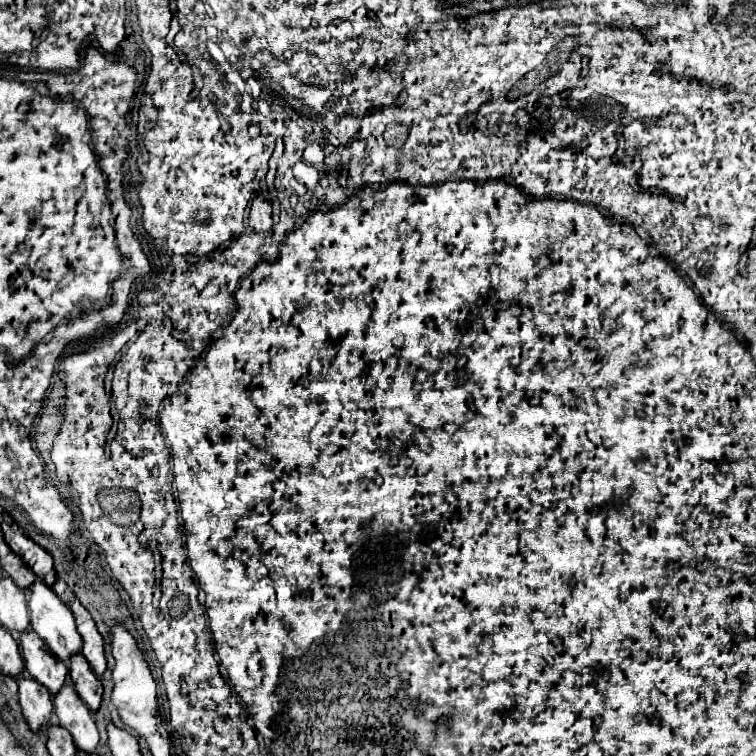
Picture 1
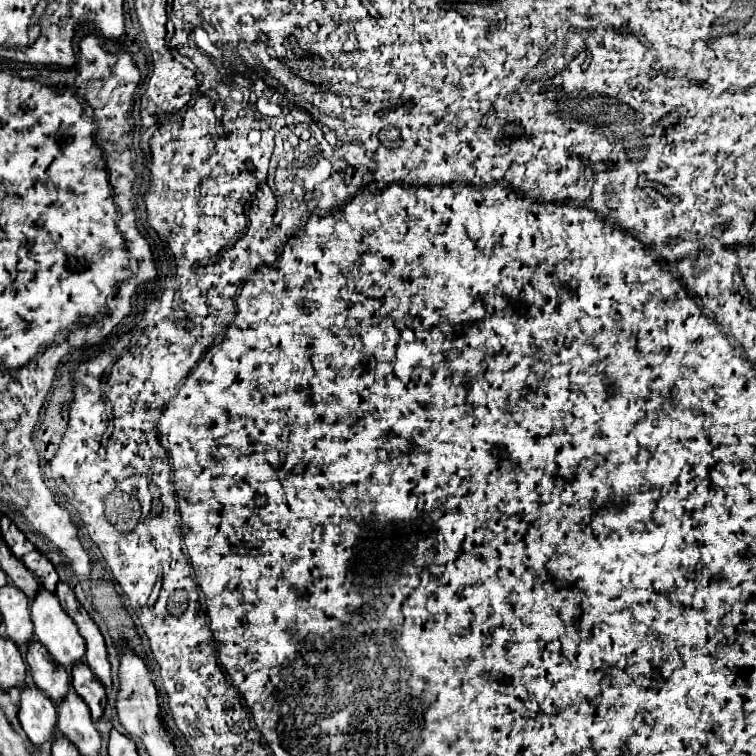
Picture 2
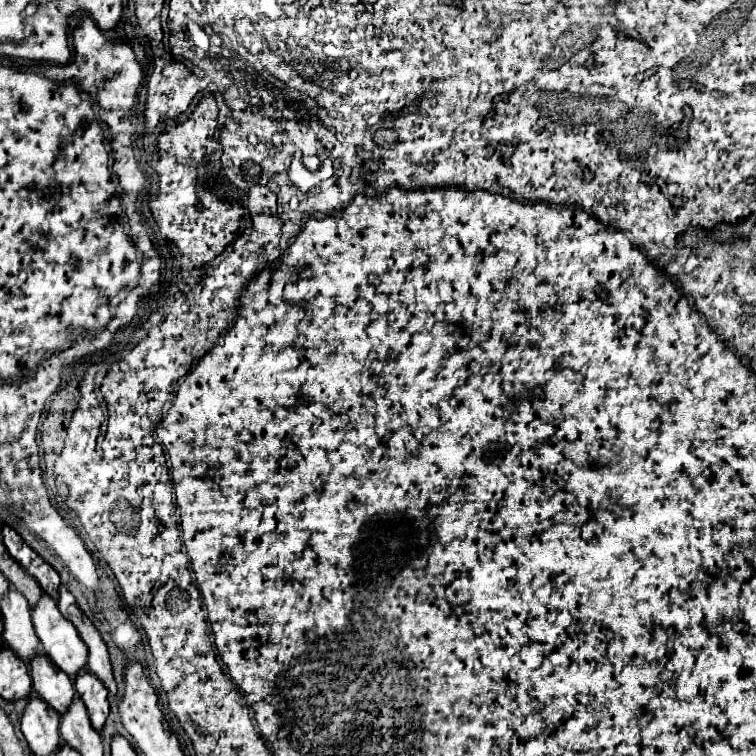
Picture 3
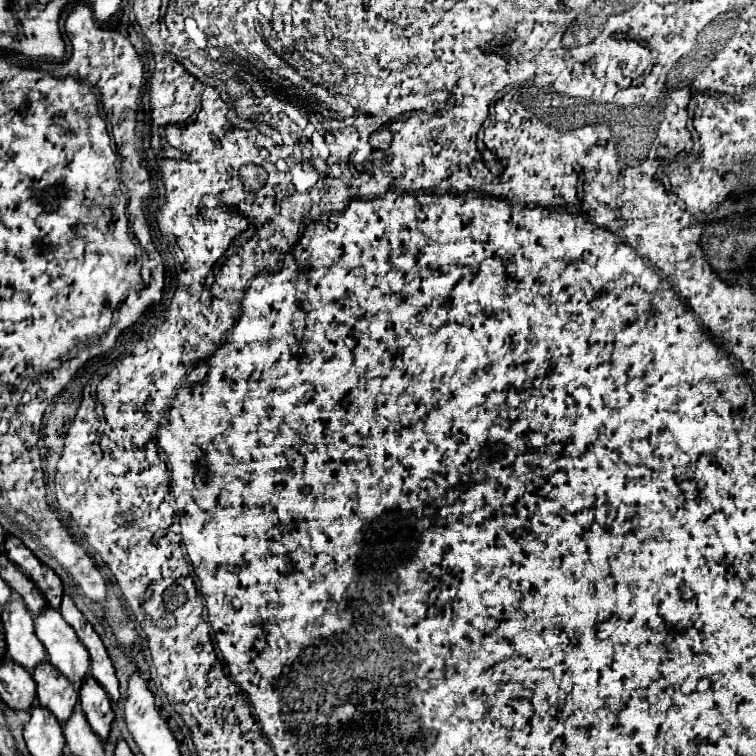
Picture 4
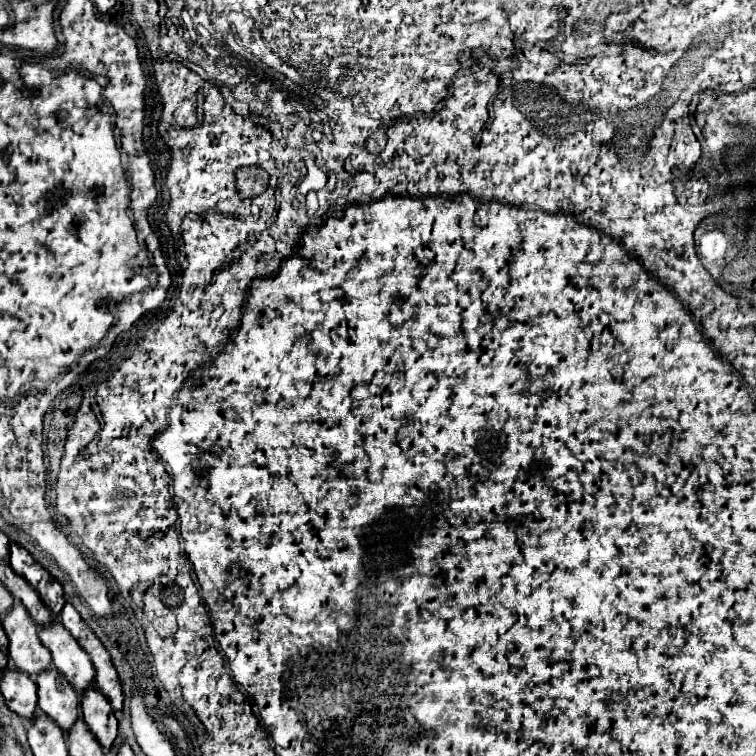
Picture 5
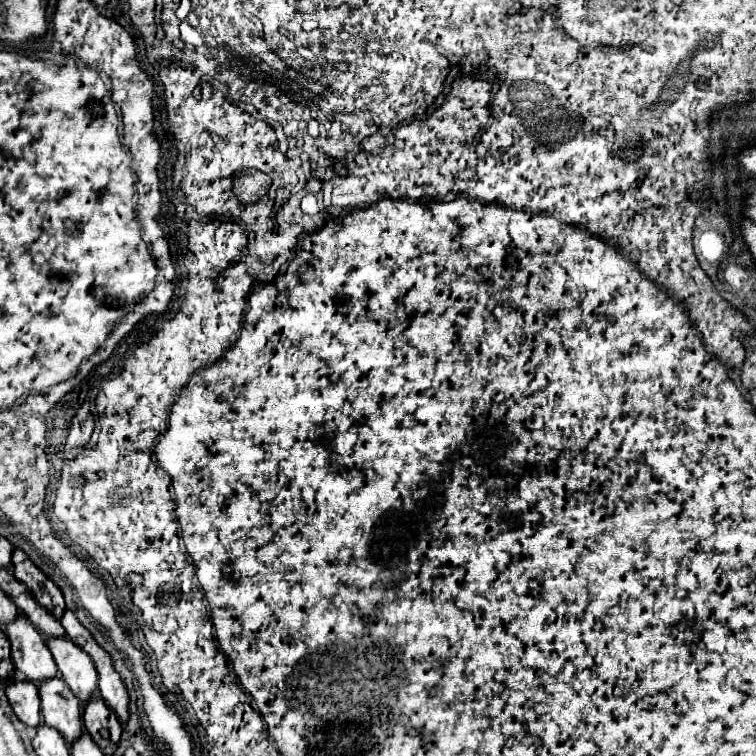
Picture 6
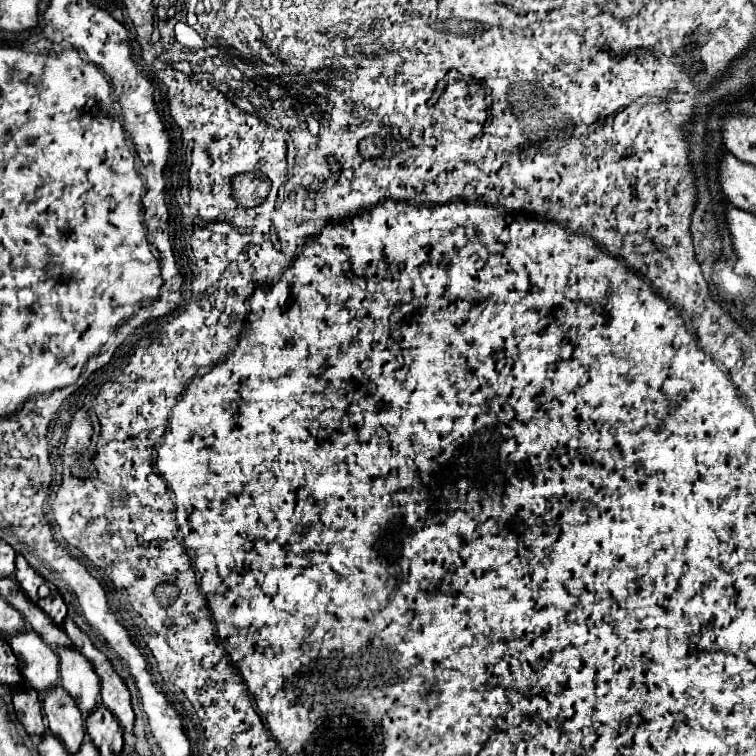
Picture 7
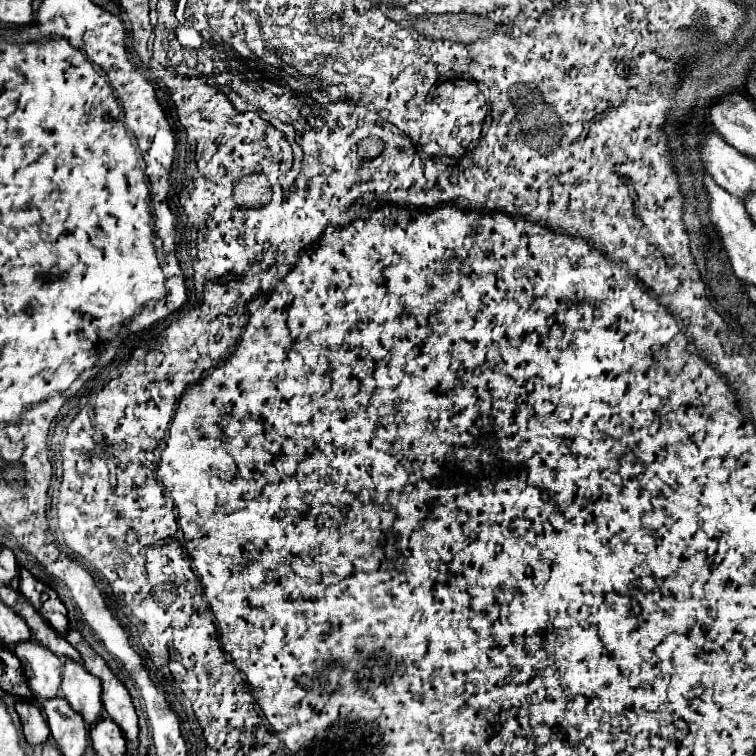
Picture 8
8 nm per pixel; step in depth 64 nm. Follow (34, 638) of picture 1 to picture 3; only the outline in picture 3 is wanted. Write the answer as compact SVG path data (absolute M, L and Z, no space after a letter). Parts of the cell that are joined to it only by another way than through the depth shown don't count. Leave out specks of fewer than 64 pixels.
M38 654L30 662L30 676L36 694L58 714L64 714L76 696L72 680L60 672L60 668L56 668L44 654Z

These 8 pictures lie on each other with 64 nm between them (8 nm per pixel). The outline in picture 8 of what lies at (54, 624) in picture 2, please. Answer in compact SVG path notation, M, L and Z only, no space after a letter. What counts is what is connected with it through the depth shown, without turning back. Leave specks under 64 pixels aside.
M72 660L64 662L60 690L68 704L76 708L76 712L84 718L88 728L104 718L102 684L96 676L88 674L82 664L76 664Z

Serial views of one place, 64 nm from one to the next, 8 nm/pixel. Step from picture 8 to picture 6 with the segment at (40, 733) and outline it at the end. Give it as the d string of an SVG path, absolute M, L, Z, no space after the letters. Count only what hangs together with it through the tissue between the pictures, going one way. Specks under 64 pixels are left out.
M14 678L8 680L6 696L18 720L22 720L28 728L40 726L40 696L38 688L32 682L20 682Z

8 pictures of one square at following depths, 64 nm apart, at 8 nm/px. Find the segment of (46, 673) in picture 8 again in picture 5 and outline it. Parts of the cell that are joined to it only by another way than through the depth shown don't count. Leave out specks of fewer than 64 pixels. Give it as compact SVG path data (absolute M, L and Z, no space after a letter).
M14 604L12 612L2 618L2 626L10 642L8 652L14 660L16 670L26 672L32 678L50 670L52 656L48 648L44 648L44 644L40 642L38 628L22 604Z

